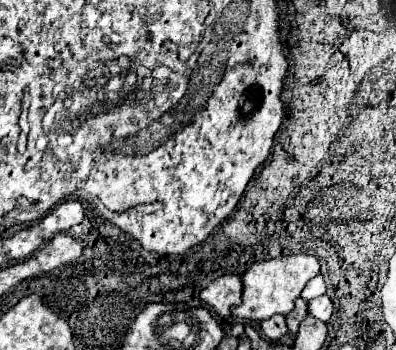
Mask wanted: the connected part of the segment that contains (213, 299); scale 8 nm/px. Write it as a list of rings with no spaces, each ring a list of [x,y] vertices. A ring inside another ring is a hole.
[[[223,274],[219,278],[215,278],[213,282],[209,282],[199,298],[201,302],[205,302],[207,306],[211,306],[221,318],[229,318],[231,316],[231,306],[237,306],[241,302],[241,276],[237,274]]]

